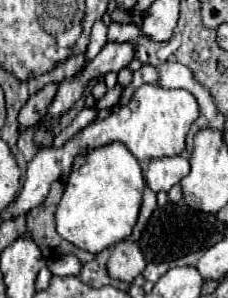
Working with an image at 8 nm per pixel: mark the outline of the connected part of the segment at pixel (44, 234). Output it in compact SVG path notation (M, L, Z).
M60 182L52 184L50 194L44 200L44 204L40 204L32 212L28 212L28 230L24 232L24 238L32 238L38 244L38 248L46 260L52 260L62 254L74 254L74 256L78 256L78 260L82 264L86 264L92 258L96 258L96 254L80 250L56 234L54 212L56 212L56 202L60 202L62 192L64 192L64 186Z

